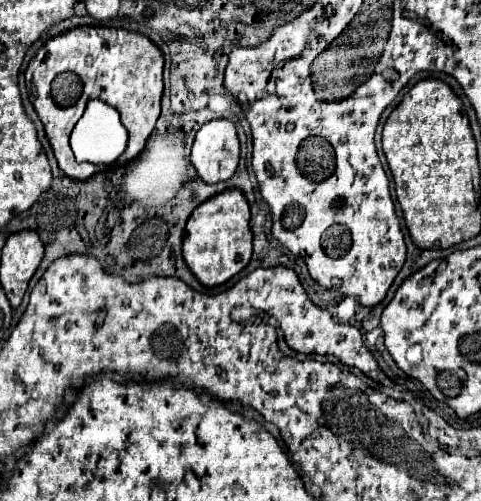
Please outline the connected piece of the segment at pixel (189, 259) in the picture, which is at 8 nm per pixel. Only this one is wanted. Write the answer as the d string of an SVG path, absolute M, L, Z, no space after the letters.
M224 189L212 195L208 201L192 211L184 237L184 261L198 281L206 287L222 285L236 273L240 273L252 255L252 229L250 229L250 205L242 189Z

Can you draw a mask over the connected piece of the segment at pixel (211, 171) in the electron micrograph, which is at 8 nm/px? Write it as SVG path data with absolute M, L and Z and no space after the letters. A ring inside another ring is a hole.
M214 119L202 125L192 145L192 165L208 185L228 181L238 167L240 141L232 121Z

